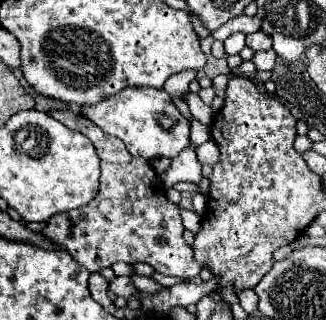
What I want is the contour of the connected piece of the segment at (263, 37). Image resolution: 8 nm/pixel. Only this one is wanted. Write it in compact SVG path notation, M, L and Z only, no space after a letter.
M263 30L259 32L253 32L253 34L247 34L247 46L251 50L269 50L271 48L271 36L265 34Z

